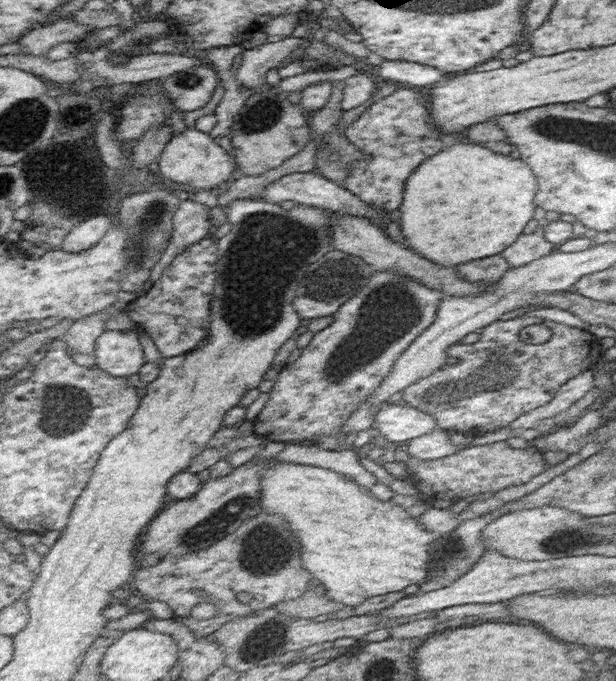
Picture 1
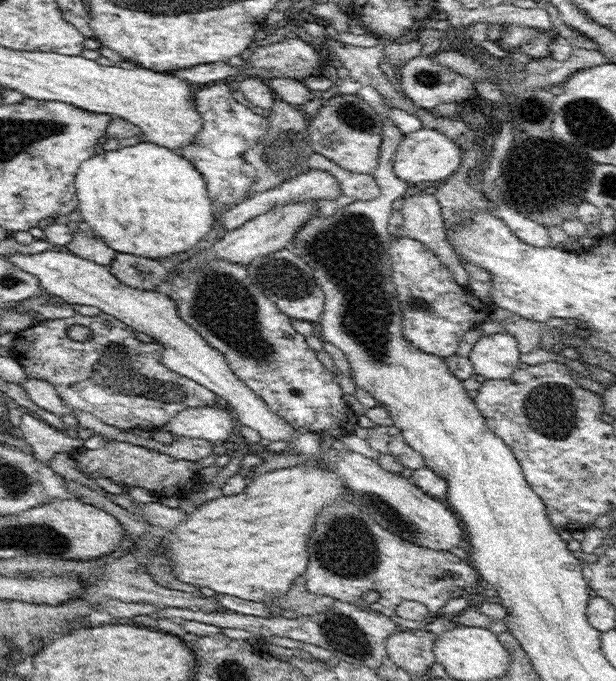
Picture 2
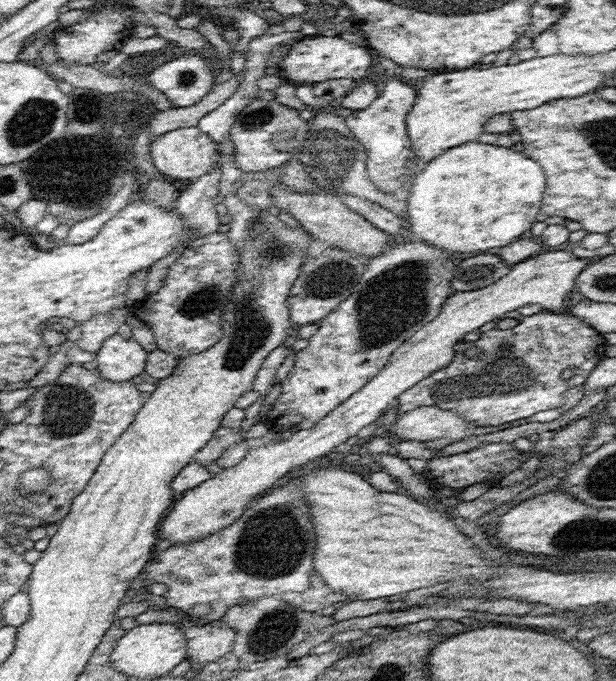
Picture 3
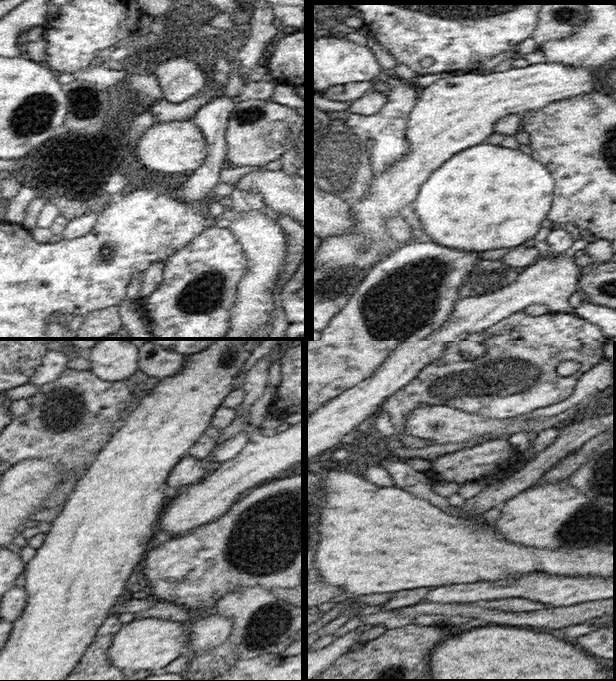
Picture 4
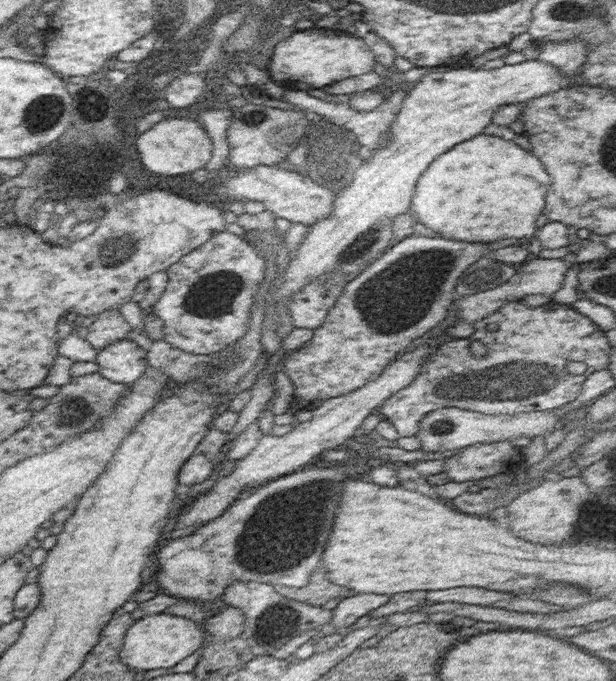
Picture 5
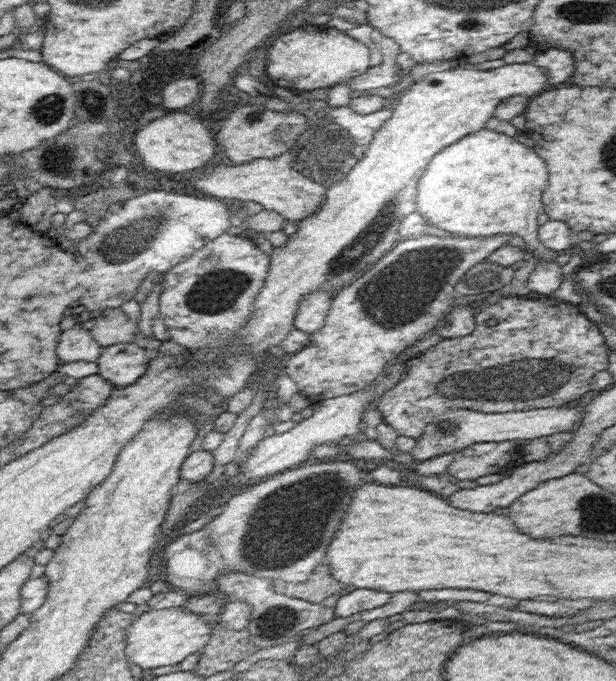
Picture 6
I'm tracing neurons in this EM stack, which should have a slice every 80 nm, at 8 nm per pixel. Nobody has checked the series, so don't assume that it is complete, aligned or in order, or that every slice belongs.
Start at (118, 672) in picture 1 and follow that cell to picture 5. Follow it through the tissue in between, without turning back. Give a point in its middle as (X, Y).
(158, 640)

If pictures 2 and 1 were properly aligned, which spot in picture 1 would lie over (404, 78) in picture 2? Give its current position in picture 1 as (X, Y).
(211, 78)

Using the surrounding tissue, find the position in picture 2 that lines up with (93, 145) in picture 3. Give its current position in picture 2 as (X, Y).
(522, 145)

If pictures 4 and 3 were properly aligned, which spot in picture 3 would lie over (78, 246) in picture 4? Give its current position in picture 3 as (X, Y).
(83, 250)

